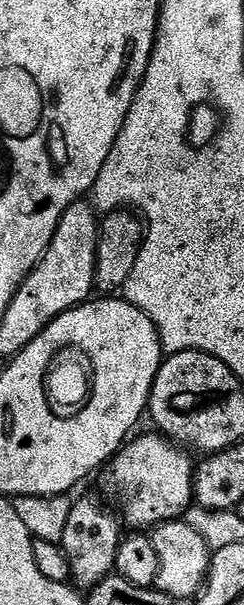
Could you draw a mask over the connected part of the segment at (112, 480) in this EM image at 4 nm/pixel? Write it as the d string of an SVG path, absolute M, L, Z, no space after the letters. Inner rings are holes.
M151 434L125 442L124 446L112 456L103 472L104 479L108 482L109 493L116 498L115 506L123 522L127 526L129 523L132 529L140 533L155 529L161 523L179 520L194 503L192 486L196 477L194 459L193 463L191 459L193 456L163 435Z

